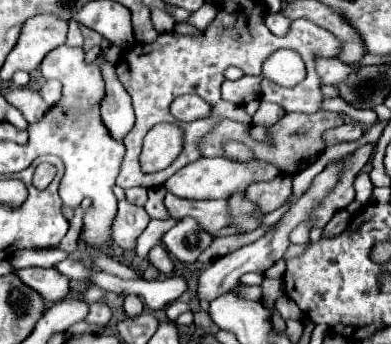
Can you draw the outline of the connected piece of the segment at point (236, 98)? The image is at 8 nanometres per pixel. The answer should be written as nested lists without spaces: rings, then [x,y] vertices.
[[[244,75],[242,79],[236,81],[224,81],[222,85],[222,99],[230,101],[238,107],[250,103],[250,101],[258,101],[262,97],[260,91],[260,77],[248,77]]]

